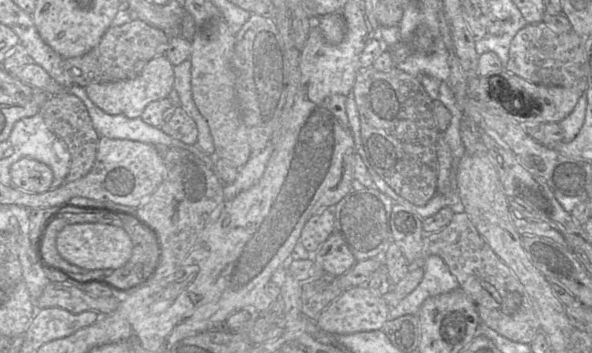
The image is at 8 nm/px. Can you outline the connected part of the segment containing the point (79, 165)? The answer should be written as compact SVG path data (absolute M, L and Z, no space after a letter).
M63 90L48 97L39 113L43 116L48 128L66 144L70 152L71 162L65 182L73 182L86 176L94 165L100 136L92 124L83 101L68 90Z

